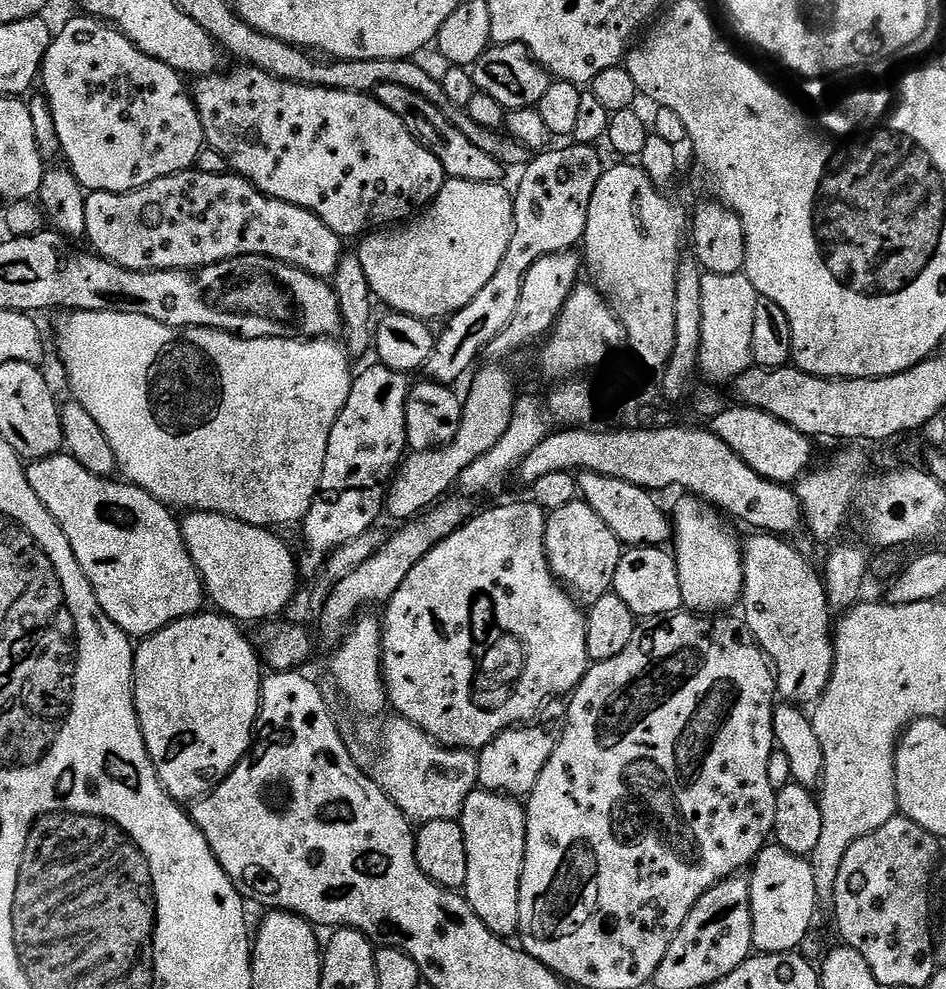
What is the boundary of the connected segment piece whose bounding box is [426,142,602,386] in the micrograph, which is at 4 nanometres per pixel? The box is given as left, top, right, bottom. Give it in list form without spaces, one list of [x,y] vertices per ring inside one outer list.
[[[569,143],[569,148],[556,148],[541,151],[529,159],[523,169],[524,177],[520,185],[514,188],[512,201],[512,237],[506,246],[506,254],[502,254],[502,262],[498,262],[498,270],[494,270],[494,278],[474,294],[474,298],[462,310],[447,317],[445,326],[436,336],[436,345],[430,354],[426,365],[427,379],[438,384],[455,385],[459,376],[468,372],[468,367],[476,360],[479,352],[487,349],[488,343],[514,318],[514,309],[518,306],[518,294],[522,294],[522,282],[525,274],[542,258],[550,254],[567,252],[575,249],[584,239],[587,224],[587,212],[590,210],[591,195],[594,194],[595,184],[602,173],[600,156],[591,144]]]

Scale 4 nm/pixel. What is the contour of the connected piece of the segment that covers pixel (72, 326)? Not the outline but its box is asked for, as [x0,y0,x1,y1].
[56,310,354,529]

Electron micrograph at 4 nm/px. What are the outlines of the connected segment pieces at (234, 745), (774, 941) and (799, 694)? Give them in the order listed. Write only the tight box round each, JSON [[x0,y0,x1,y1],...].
[[134,610,262,802],[750,842,818,952],[742,534,834,706]]

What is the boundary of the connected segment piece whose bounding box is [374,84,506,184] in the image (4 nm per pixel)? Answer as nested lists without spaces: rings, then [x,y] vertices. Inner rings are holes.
[[[383,84],[376,88],[374,95],[378,102],[382,102],[382,106],[386,106],[386,110],[390,110],[394,114],[398,114],[398,118],[402,118],[406,130],[410,130],[410,134],[423,148],[430,150],[430,154],[434,154],[434,158],[438,158],[438,162],[442,162],[445,177],[470,182],[486,182],[487,184],[495,184],[505,179],[503,177],[506,172],[505,165],[490,158],[490,154],[482,154],[482,150],[478,150],[478,146],[474,146],[474,142],[470,142],[470,138],[466,138],[466,134],[459,132],[441,114],[438,106],[431,104],[414,90],[406,90],[406,86],[397,84]]]

